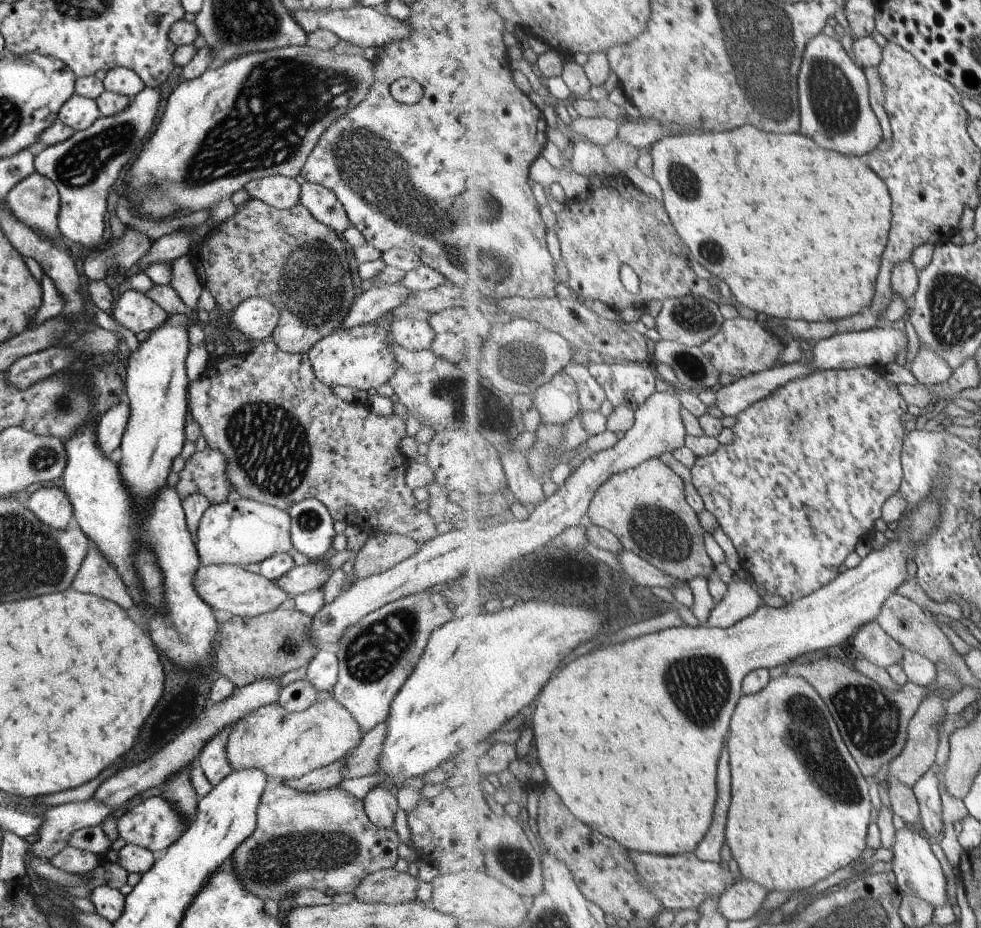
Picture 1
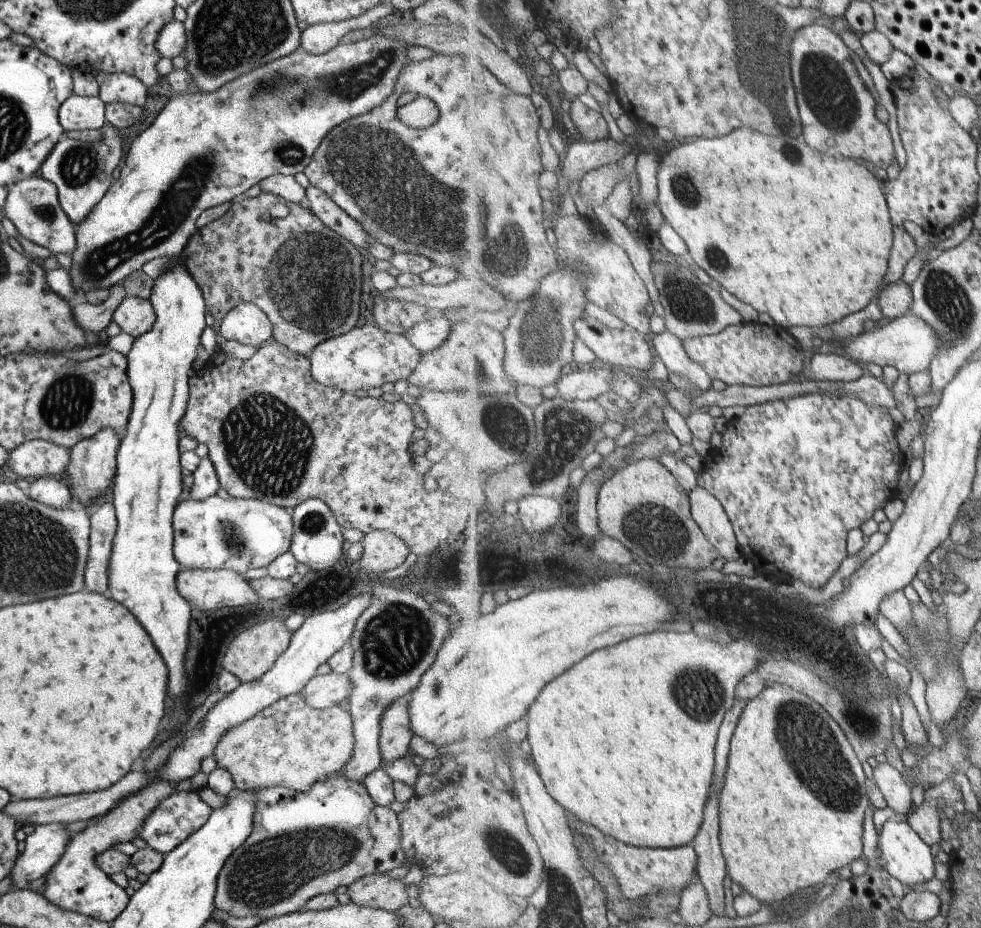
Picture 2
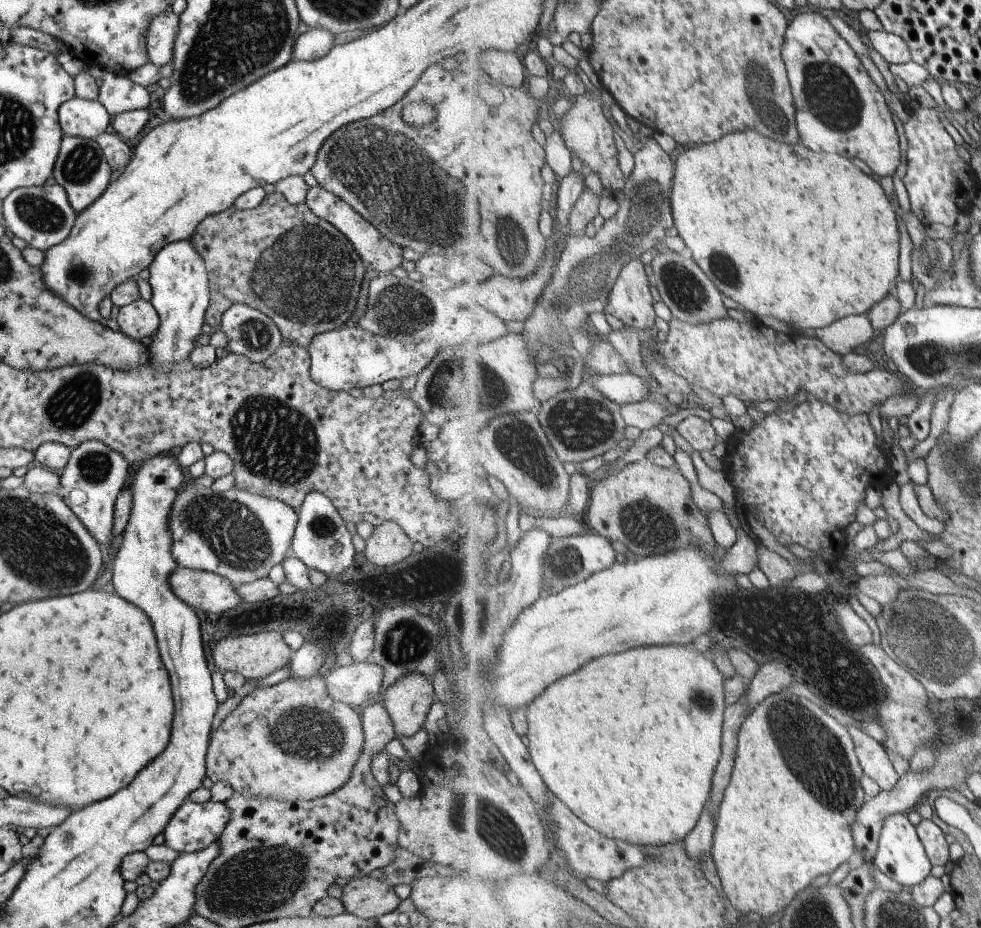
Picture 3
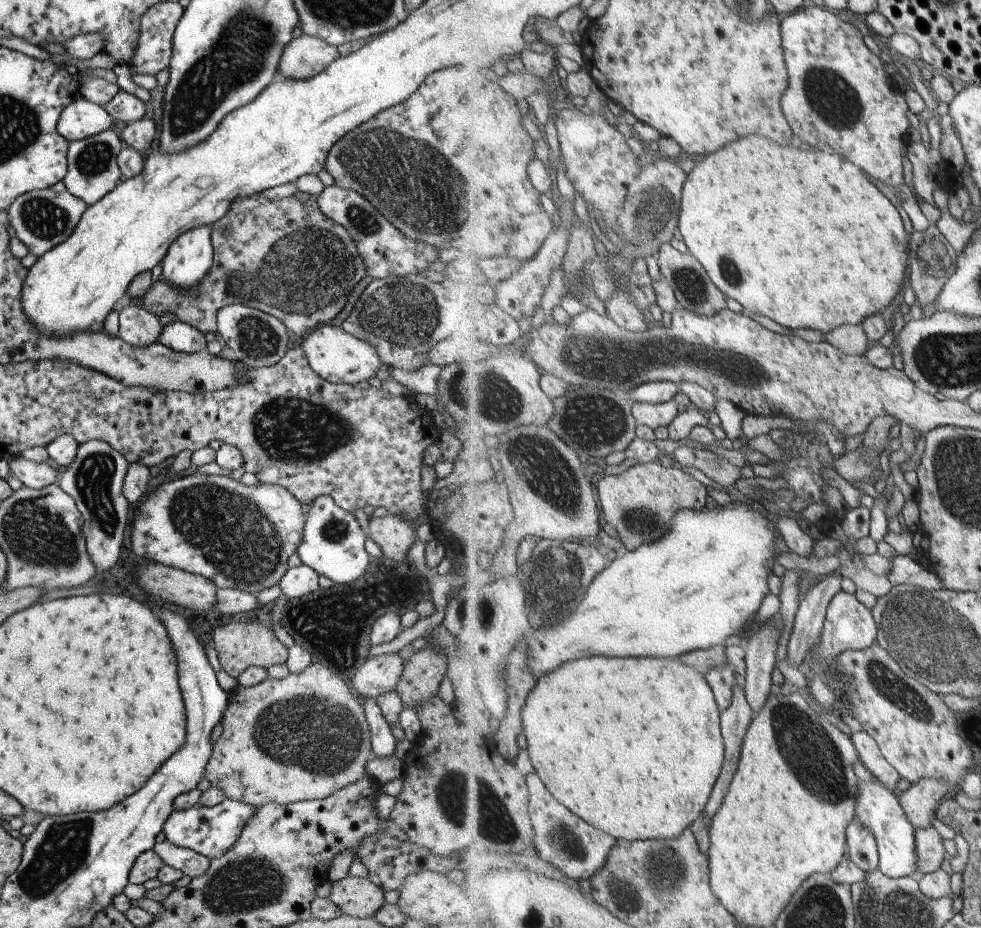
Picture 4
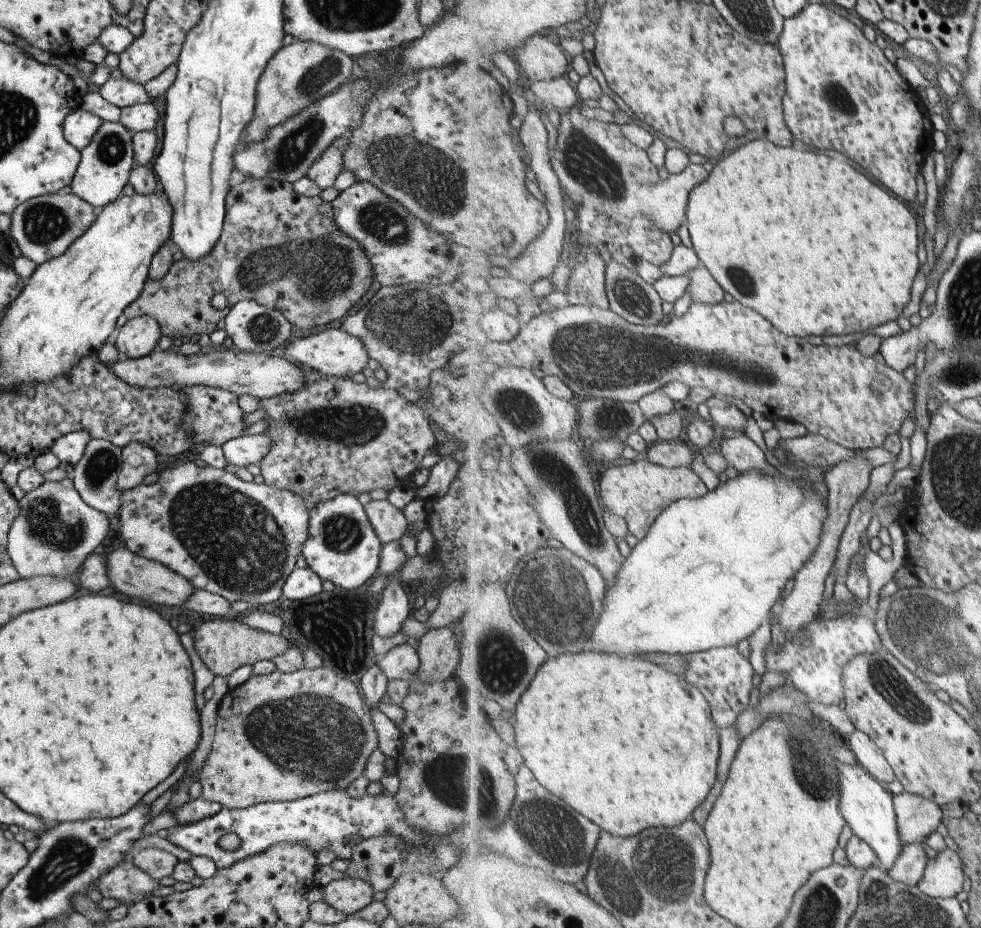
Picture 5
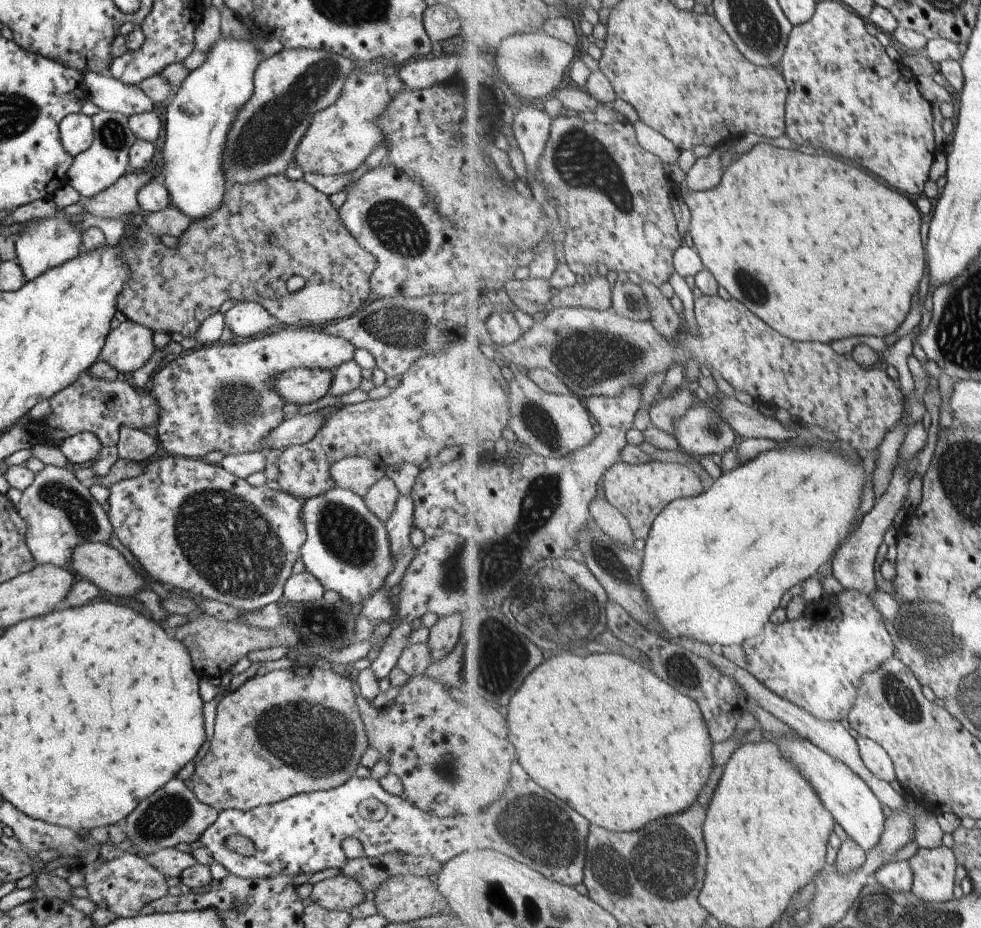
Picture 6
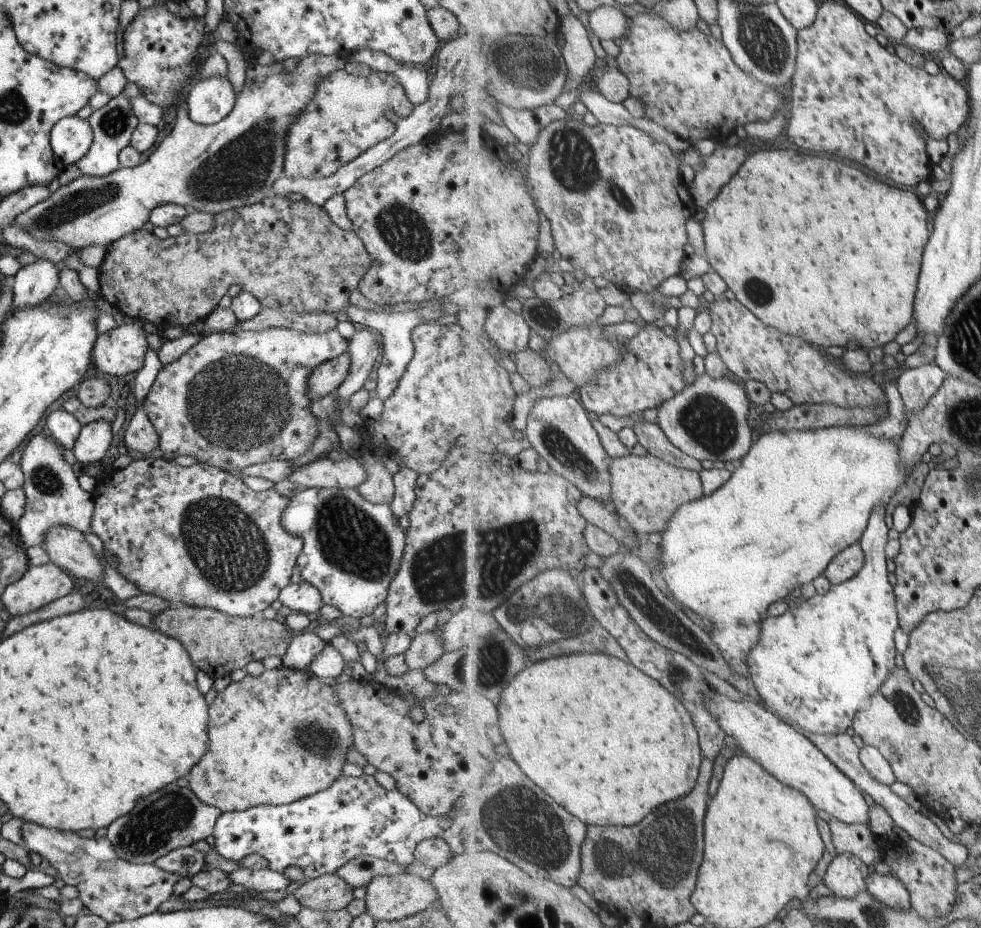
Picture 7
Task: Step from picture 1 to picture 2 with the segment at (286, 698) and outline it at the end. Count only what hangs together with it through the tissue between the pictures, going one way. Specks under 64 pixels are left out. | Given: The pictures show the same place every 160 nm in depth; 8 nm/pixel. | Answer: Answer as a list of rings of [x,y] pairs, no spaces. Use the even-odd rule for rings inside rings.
[[[347,673],[311,676],[307,684],[299,690],[303,702],[314,709],[338,705],[341,700],[347,699],[347,694],[349,694]]]

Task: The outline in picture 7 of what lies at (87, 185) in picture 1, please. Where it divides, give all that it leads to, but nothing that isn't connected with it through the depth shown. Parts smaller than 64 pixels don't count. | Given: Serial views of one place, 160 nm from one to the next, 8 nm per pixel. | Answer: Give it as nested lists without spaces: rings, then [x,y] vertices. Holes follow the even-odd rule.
[[[123,93],[111,97],[110,101],[107,101],[102,107],[92,111],[86,121],[92,130],[92,143],[85,156],[74,164],[79,168],[82,175],[105,176],[119,167],[119,151],[130,144],[131,133],[139,122],[132,113],[130,100]]]

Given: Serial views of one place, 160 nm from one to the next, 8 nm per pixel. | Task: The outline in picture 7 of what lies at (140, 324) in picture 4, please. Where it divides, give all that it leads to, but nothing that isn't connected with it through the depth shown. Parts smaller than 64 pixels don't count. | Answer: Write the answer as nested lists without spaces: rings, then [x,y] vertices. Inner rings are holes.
[[[123,323],[96,336],[91,349],[91,371],[117,377],[137,372],[147,347],[143,329]]]

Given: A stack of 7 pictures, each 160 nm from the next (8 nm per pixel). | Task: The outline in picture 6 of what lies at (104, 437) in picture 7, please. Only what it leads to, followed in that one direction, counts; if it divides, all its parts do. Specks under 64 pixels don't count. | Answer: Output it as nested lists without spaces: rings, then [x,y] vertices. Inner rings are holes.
[[[83,431],[70,437],[65,437],[58,444],[58,449],[67,461],[76,464],[92,462],[103,445],[92,432]]]

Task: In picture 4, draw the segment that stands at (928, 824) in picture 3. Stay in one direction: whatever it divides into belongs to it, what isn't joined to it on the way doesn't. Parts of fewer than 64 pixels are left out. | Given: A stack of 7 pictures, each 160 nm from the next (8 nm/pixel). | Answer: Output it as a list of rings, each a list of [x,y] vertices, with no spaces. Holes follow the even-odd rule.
[[[932,826],[916,831],[916,851],[918,854],[918,876],[939,870],[948,852],[944,839]]]

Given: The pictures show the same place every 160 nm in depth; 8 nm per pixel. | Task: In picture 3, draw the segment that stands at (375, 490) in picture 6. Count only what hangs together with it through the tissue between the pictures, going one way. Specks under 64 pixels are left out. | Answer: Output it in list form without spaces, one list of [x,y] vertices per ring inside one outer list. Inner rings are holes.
[[[393,521],[378,524],[364,543],[362,552],[375,566],[391,566],[412,553],[411,540]]]

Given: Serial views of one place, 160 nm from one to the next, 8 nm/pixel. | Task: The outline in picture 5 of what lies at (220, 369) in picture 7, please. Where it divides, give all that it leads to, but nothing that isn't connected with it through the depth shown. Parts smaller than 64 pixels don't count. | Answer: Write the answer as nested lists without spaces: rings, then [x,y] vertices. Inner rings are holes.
[[[325,328],[317,334],[295,338],[285,344],[283,352],[285,358],[291,358],[305,370],[317,371],[325,376],[340,379],[359,373],[366,366],[368,358],[361,341],[340,328]],[[195,385],[183,387],[184,409],[180,416],[180,430],[190,435],[191,446],[195,444],[213,445],[220,447],[224,442],[235,437],[242,437],[247,424],[243,419],[244,412],[239,409],[236,394],[215,387]]]

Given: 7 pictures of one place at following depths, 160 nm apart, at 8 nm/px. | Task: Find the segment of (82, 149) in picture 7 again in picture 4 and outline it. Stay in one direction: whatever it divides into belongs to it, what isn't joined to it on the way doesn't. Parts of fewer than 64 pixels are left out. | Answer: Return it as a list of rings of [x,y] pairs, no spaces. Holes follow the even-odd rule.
[[[79,96],[60,112],[56,130],[59,136],[71,142],[83,140],[112,126],[113,120],[102,106]]]

